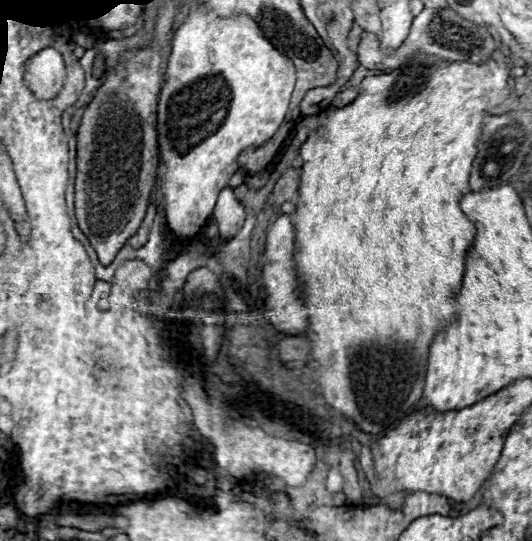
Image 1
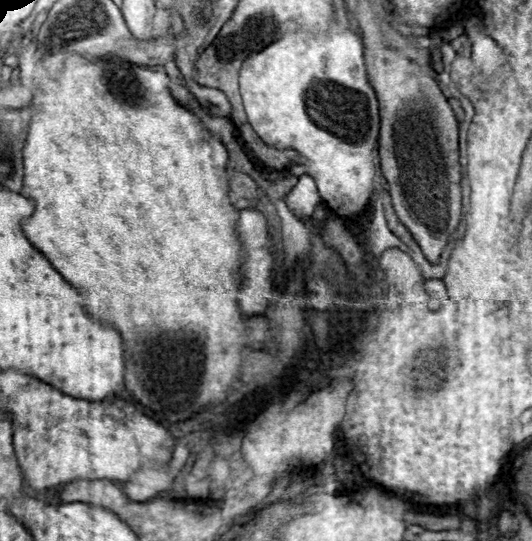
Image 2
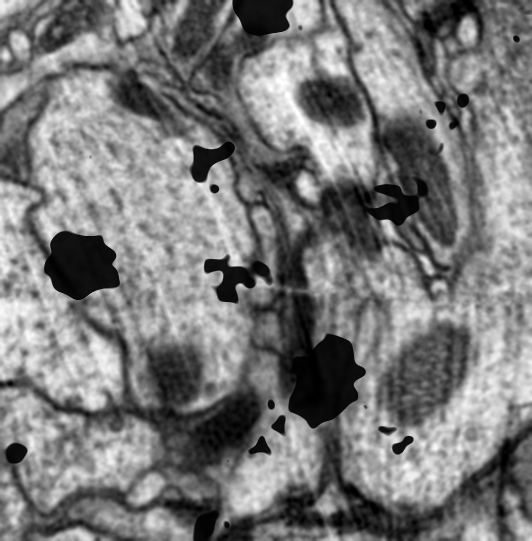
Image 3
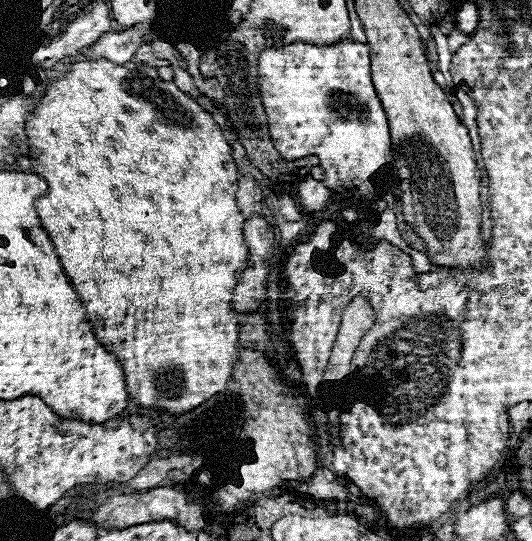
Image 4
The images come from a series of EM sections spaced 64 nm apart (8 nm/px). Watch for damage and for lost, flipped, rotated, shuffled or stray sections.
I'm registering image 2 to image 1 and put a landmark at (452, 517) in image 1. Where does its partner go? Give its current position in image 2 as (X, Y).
(56, 503)

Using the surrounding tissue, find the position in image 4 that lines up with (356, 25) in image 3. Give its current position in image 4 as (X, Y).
(376, 30)

